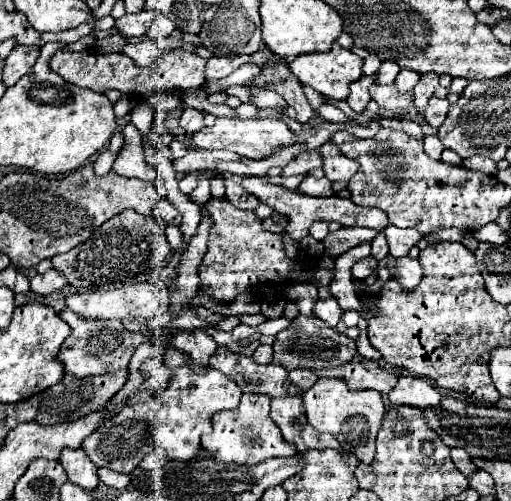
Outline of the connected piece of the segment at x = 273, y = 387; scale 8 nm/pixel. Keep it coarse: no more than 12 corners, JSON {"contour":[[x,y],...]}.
{"contour":[[219,346],[211,364],[189,360],[195,374],[223,372],[241,392],[271,398],[301,396],[277,364]]}

